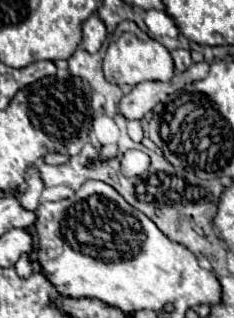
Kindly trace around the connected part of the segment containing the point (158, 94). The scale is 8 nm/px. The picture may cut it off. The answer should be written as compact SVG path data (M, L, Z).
M194 63L188 71L174 75L172 81L160 83L160 81L148 81L136 85L128 95L124 95L118 103L118 113L124 119L142 119L146 113L150 113L158 103L164 103L168 95L172 95L176 89L184 87L188 81L196 81L200 77L208 75L208 63Z

